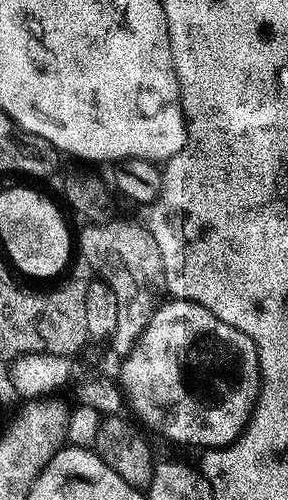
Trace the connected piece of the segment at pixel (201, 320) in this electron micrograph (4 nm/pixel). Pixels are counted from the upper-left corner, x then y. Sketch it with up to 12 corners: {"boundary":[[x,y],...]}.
{"boundary":[[162,301],[119,377],[185,446],[229,446],[261,391],[255,344]]}

